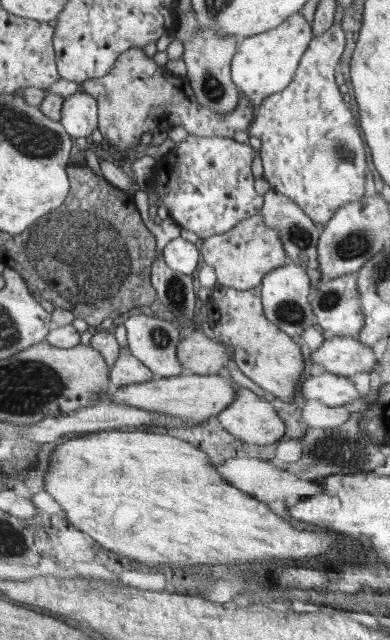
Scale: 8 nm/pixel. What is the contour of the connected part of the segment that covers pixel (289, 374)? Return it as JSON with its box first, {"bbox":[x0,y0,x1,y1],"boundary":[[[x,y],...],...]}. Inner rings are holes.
{"bbox":[212,286,305,402],"boundary":[[[219,286],[213,296],[212,308],[216,339],[233,346],[232,358],[238,368],[268,396],[291,402],[295,398],[297,384],[305,370],[305,358],[301,345],[295,342],[288,332],[281,330],[268,319],[262,303],[262,289],[242,291]]]}

